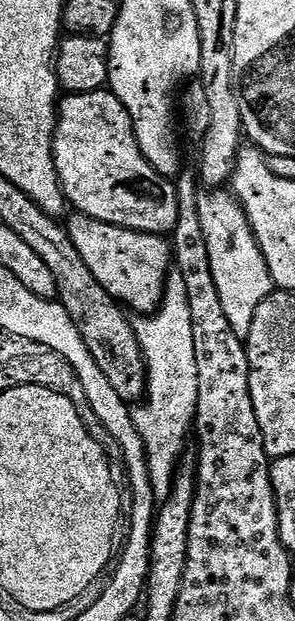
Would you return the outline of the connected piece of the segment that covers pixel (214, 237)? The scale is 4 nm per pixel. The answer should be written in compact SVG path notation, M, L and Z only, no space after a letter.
M214 188L209 192L199 193L198 203L200 228L204 228L204 240L208 240L208 260L212 260L212 276L216 279L216 288L220 291L220 300L224 303L224 313L228 315L228 324L232 324L232 332L236 332L236 336L245 340L252 328L256 308L260 308L262 301L276 289L274 281L268 272L264 252L250 227L246 210L233 193L226 188Z

